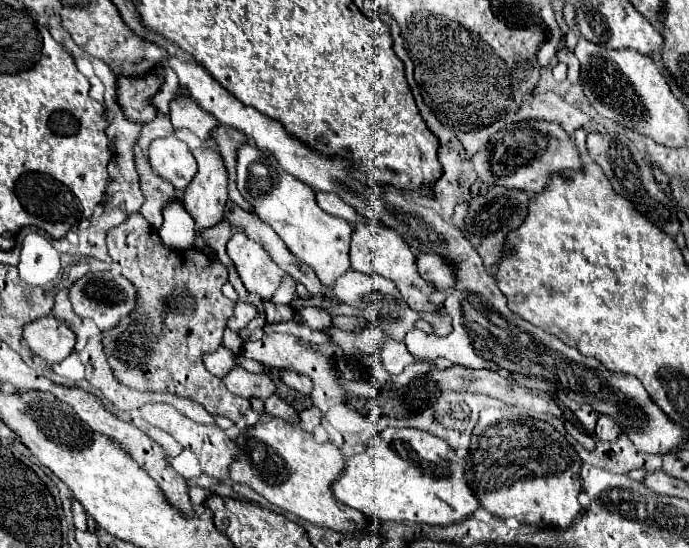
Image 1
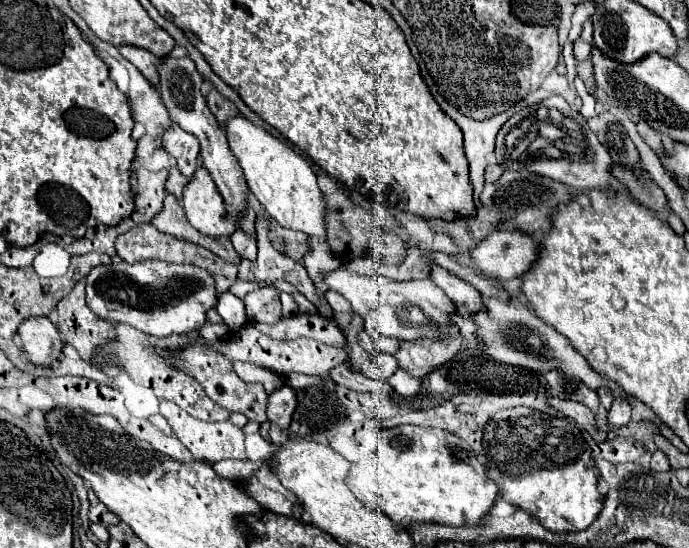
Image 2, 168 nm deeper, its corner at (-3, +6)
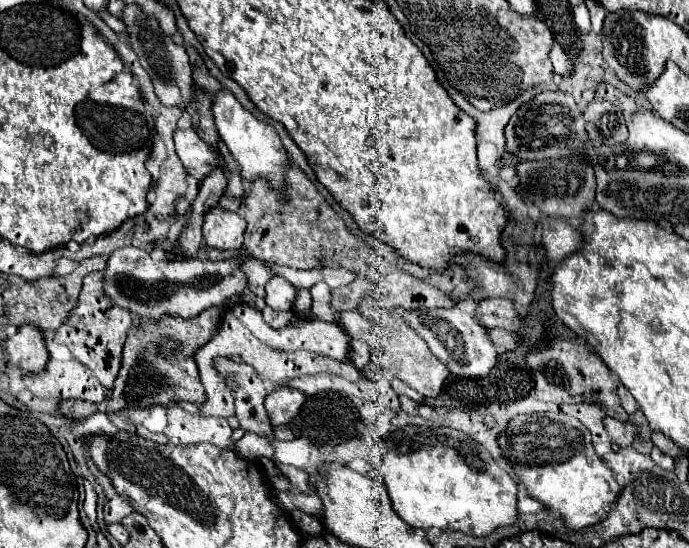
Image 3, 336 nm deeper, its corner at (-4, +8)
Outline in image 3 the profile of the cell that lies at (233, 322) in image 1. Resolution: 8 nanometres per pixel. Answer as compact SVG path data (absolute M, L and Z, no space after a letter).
M273 277L267 283L265 291L267 291L265 303L271 309L275 309L275 311L293 311L297 289L289 281L285 281L283 277Z

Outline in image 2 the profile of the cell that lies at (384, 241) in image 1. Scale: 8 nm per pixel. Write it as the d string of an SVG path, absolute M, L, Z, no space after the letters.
M432 263L428 277L456 303L456 313L460 317L468 319L468 315L484 309L480 293L472 285L468 285L466 281L462 281L460 277L456 277L450 271L442 269L440 265Z

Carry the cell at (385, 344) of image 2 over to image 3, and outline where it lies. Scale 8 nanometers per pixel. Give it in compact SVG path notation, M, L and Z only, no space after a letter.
M353 341L353 343L351 343L351 351L349 351L347 359L351 359L351 363L353 363L357 369L365 369L365 367L369 365L369 359L371 359L369 347L367 347L365 343Z

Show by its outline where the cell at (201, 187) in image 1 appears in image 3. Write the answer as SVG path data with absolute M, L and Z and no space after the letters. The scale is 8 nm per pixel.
M213 207L205 215L203 239L205 239L205 245L213 249L221 249L221 251L241 249L243 233L245 233L245 219L239 217L237 213Z

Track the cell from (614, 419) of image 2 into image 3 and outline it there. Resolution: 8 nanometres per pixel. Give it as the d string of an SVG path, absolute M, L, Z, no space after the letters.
M619 383L619 389L617 389L617 393L619 393L619 399L621 399L621 405L623 405L623 409L629 413L629 415L633 415L635 411L637 411L637 401L635 401L635 397Z

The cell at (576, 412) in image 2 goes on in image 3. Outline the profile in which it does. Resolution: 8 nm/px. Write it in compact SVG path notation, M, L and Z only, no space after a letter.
M605 417L605 427L607 427L607 433L609 433L611 441L621 445L621 447L629 447L635 441L637 431L639 431L639 427L633 421L621 423L613 417Z

